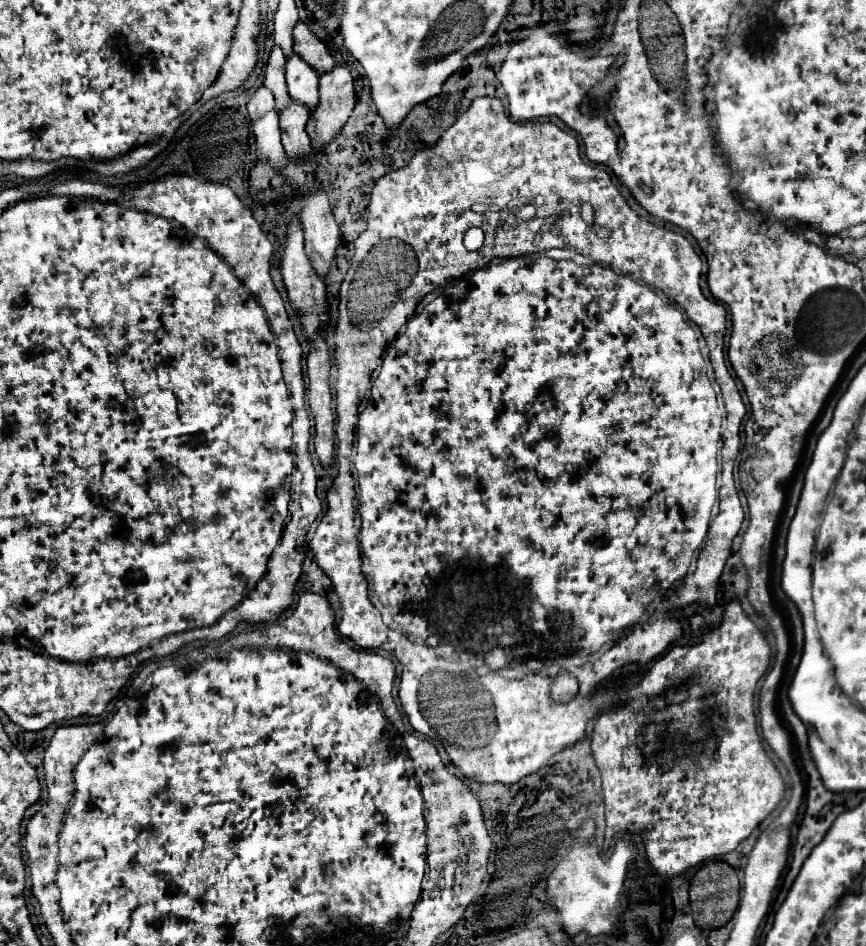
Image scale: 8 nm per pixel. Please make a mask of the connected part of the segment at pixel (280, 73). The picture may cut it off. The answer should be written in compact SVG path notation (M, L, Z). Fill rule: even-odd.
M273 47L273 51L271 51L271 57L265 67L263 85L275 95L275 111L277 113L291 103L291 97L289 97L287 85L285 85L285 55L279 47Z

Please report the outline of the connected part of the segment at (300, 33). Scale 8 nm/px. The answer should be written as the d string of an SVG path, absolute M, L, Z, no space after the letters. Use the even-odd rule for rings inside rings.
M297 23L295 31L295 53L299 53L299 57L303 57L303 61L307 61L307 65L311 65L317 75L323 75L327 71L331 71L335 67L335 59L333 55L327 51L327 47L307 29L305 23Z

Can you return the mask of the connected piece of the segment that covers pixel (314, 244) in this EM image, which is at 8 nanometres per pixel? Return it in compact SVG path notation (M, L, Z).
M311 191L303 195L303 233L305 233L305 251L319 277L327 277L335 249L339 245L339 225L331 213L325 191Z

